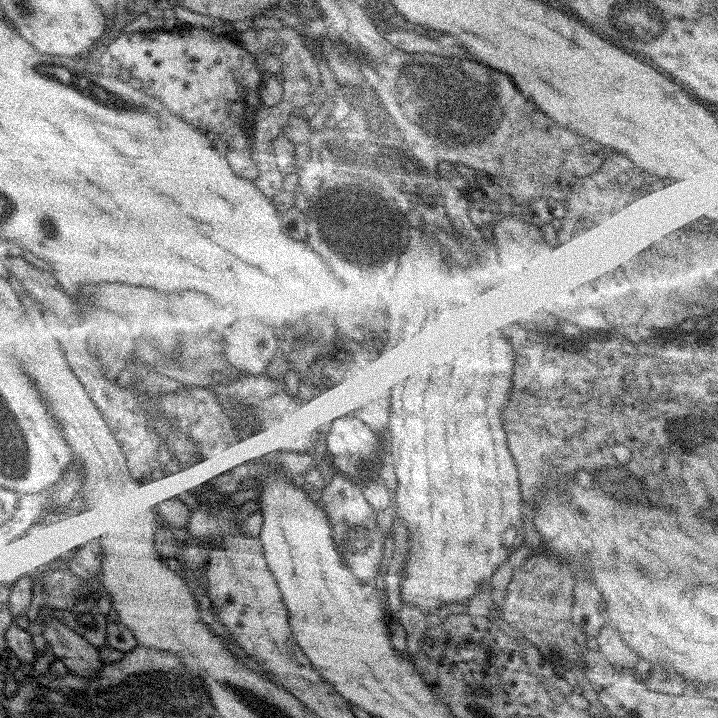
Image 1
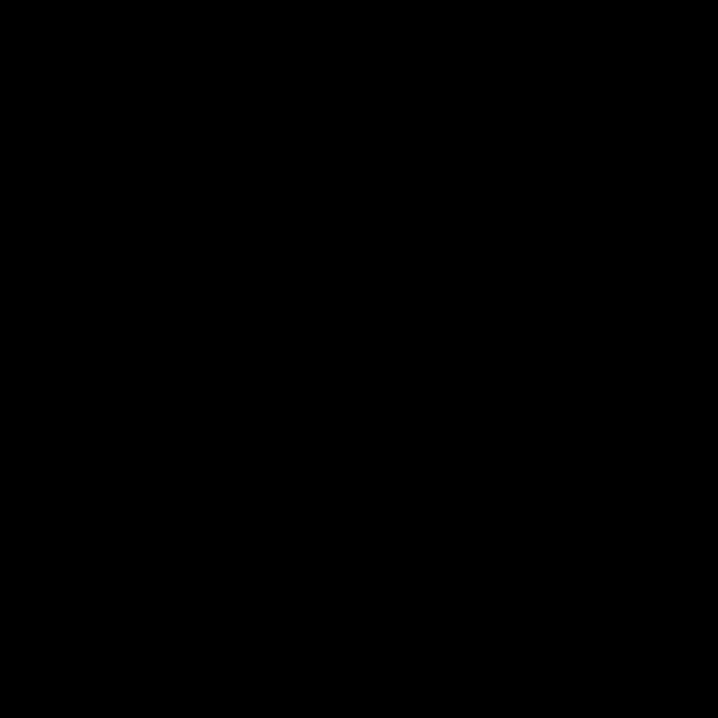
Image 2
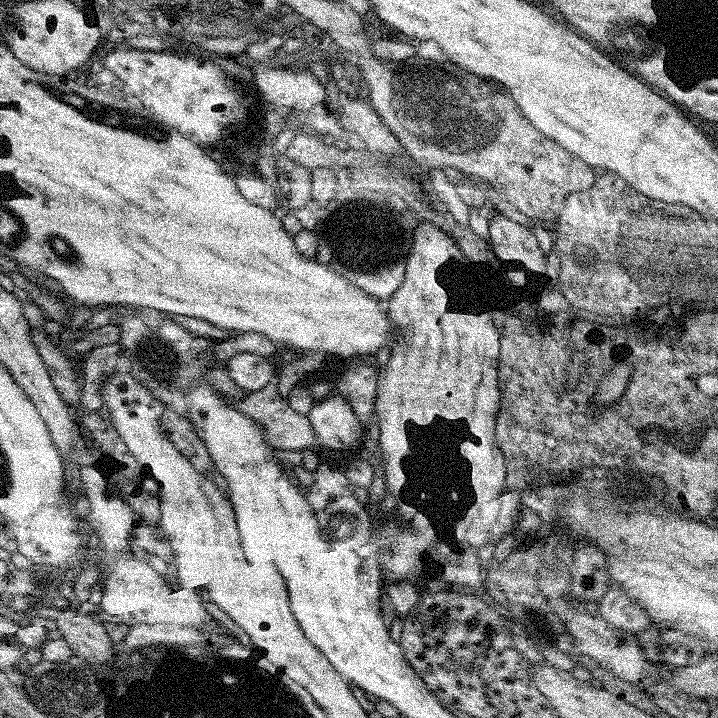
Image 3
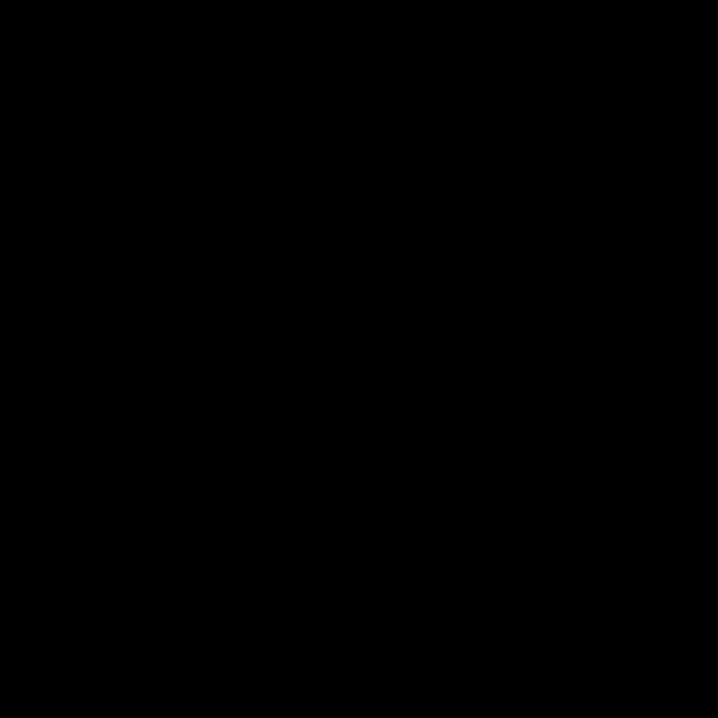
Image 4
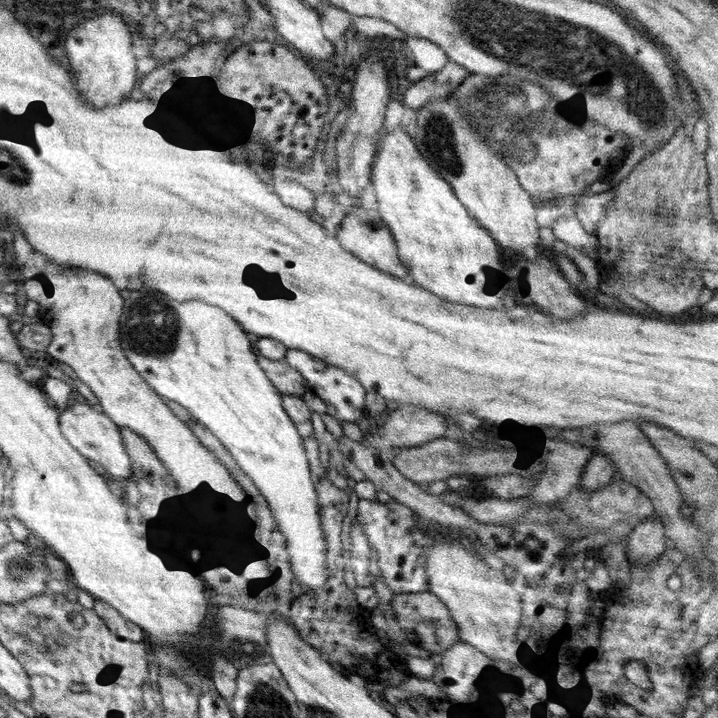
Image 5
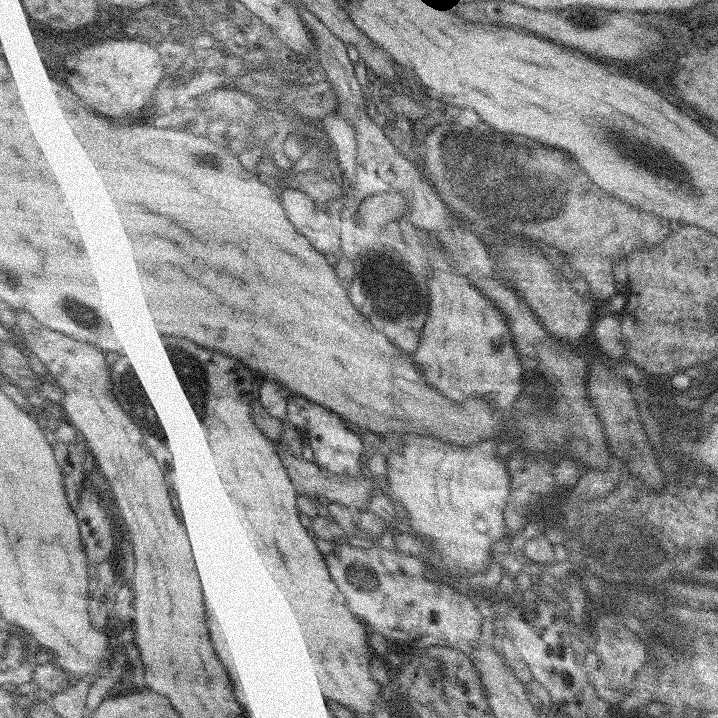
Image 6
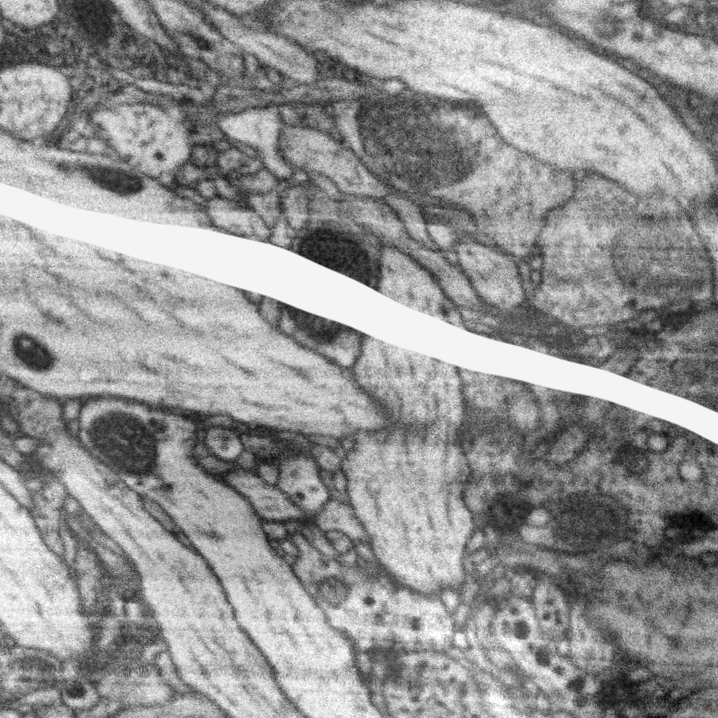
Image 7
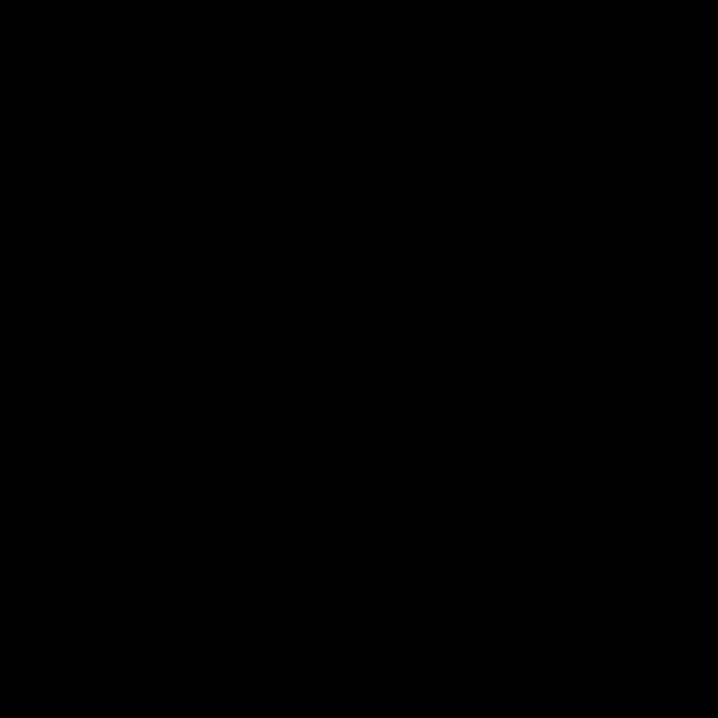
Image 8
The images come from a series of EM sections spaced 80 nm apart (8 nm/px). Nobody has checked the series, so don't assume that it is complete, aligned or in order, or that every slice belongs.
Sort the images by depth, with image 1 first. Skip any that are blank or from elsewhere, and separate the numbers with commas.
1, 3, 7, 6, 5

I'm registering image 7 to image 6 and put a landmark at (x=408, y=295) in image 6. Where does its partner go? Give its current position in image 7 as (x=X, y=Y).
(x=353, y=262)

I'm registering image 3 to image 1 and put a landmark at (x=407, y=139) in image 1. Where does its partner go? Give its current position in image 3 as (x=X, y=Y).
(x=405, y=147)

